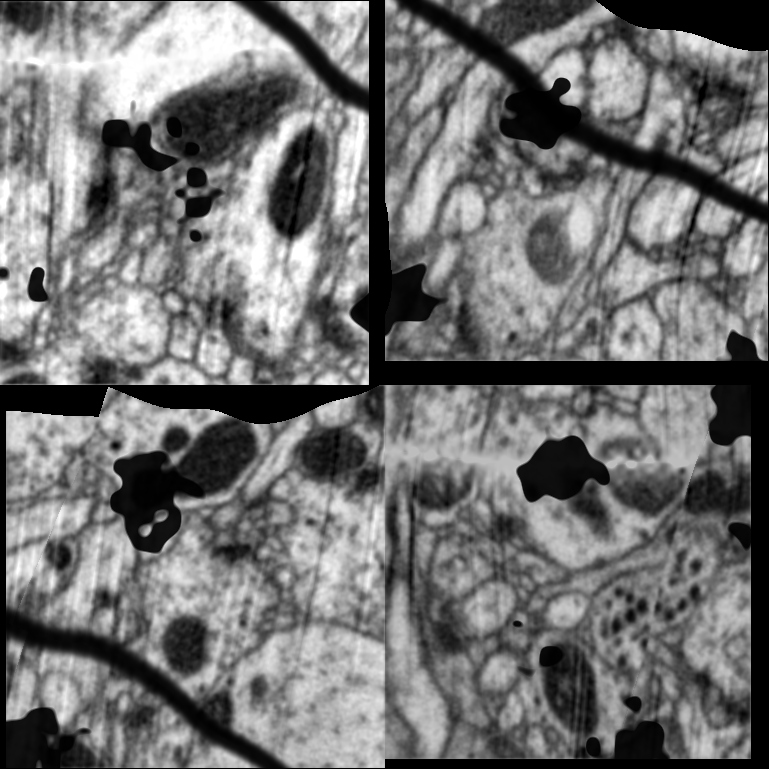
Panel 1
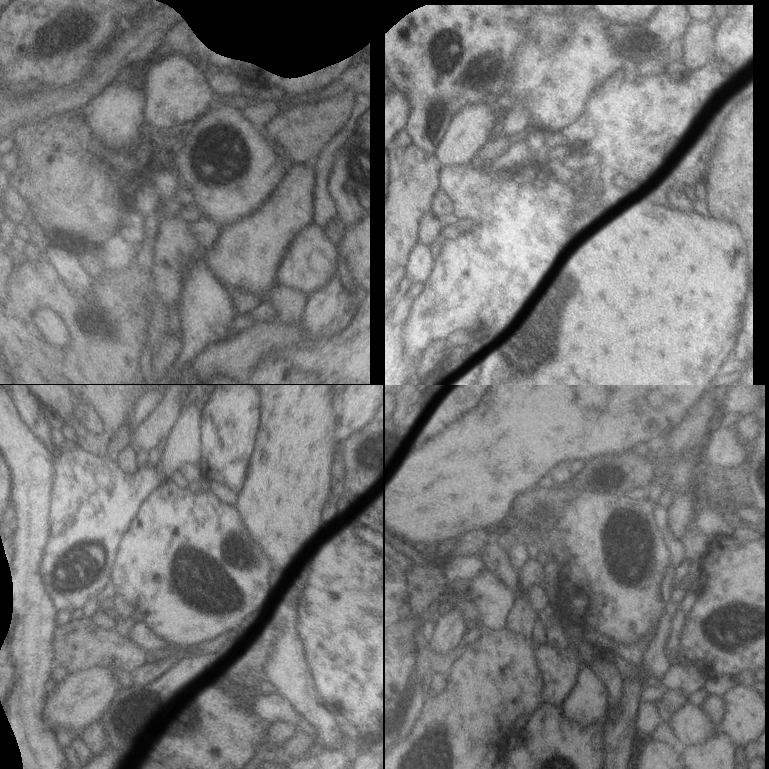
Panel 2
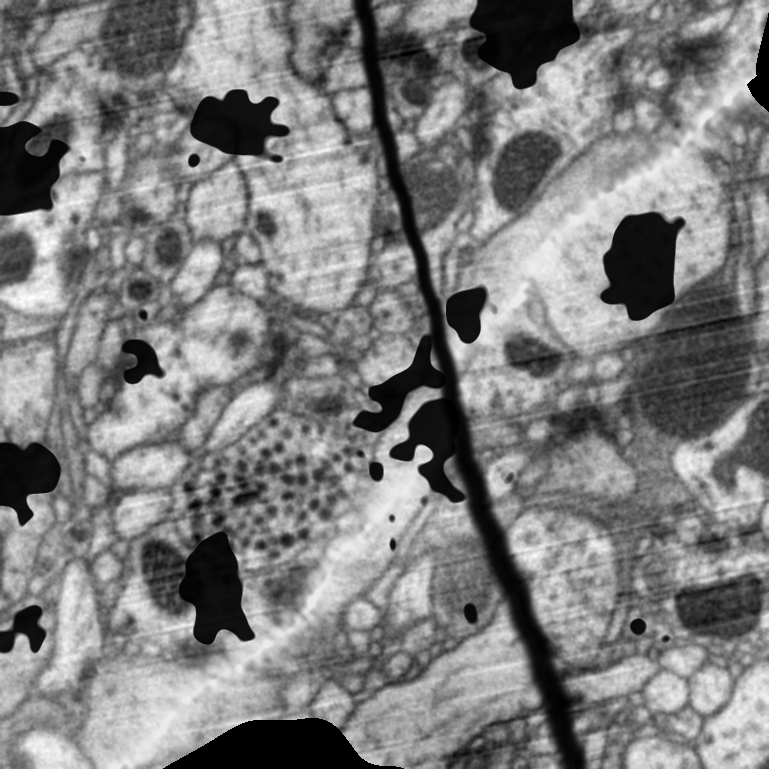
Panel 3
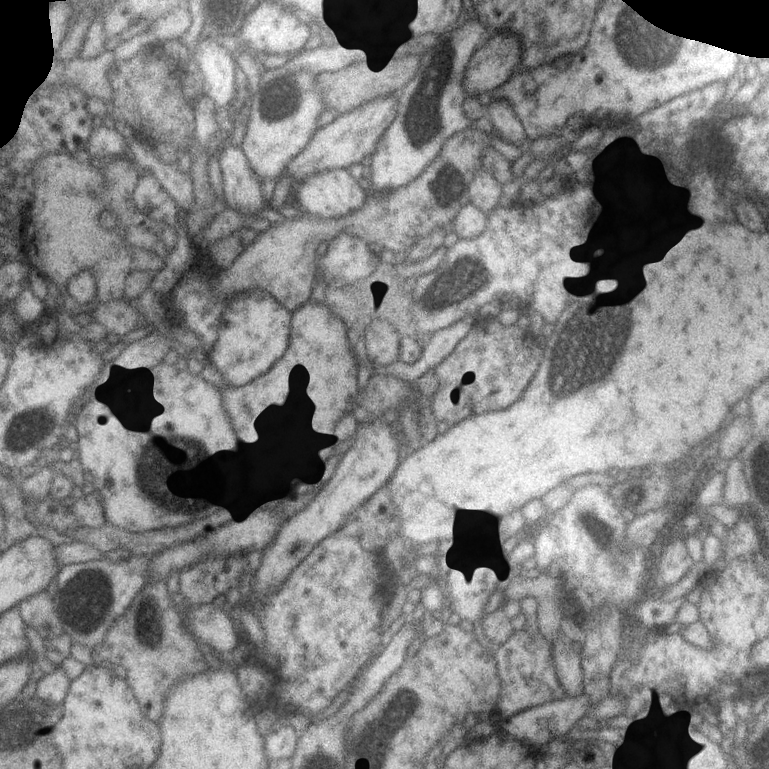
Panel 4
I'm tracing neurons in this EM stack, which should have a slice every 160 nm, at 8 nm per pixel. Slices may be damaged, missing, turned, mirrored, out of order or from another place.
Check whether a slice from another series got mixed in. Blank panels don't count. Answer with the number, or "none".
none

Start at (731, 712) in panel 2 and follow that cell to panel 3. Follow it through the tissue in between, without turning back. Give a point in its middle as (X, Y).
(711, 686)

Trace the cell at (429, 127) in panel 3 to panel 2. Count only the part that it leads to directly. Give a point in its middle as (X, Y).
(469, 129)

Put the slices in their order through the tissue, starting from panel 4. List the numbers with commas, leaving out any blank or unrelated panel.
4, 2, 1, 3

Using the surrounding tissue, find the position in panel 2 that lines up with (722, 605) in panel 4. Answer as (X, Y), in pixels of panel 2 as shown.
(732, 560)

